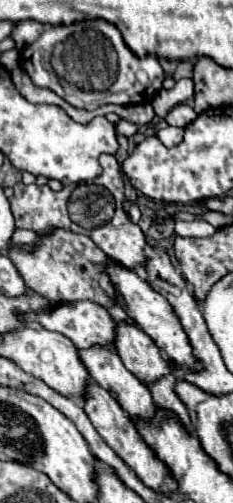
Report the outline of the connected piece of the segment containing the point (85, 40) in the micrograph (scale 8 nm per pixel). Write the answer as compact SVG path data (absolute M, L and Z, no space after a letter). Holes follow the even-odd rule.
M87 20L87 22L71 24L71 26L51 26L51 28L47 28L33 44L29 44L21 52L21 66L29 74L29 78L33 80L35 86L49 88L57 96L67 100L71 106L83 108L83 110L93 110L101 104L141 104L141 102L149 102L161 90L161 82L165 78L163 68L159 66L159 60L155 56L137 58L125 46L125 42L121 38L121 32L105 20ZM59 78L77 86L79 92L63 90L65 86L59 82Z

